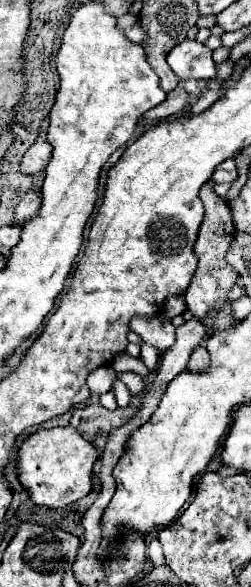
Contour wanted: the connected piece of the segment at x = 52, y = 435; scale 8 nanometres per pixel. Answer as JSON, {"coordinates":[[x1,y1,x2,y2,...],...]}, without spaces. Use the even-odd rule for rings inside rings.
{"coordinates":[[72,427,42,429,22,443,18,453,18,477,22,485,28,487,30,499,36,505,62,509,92,491,92,473,98,455,98,449]]}

